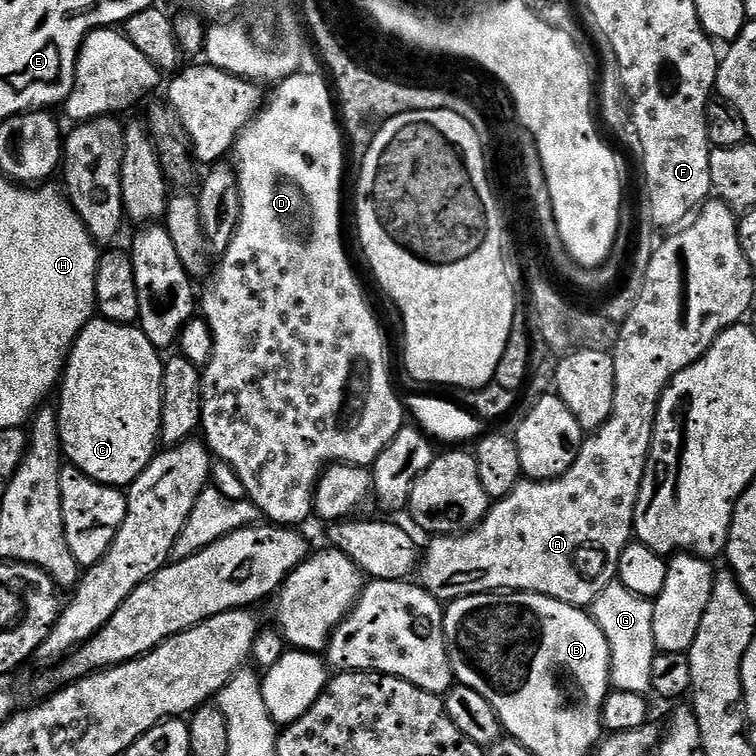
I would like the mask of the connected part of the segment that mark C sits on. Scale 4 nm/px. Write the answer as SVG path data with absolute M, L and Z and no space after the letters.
M93 318L72 343L58 385L60 404L56 408L56 421L63 459L94 482L124 490L136 481L142 470L146 470L161 443L164 360L139 326L132 325L131 328L116 322L112 318Z

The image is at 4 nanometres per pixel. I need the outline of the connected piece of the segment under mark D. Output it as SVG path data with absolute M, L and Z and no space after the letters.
M304 70L297 71L296 75L288 76L286 79L279 81L271 89L272 92L267 93L266 103L261 107L260 111L256 113L250 123L240 131L240 135L236 138L236 143L232 145L230 153L231 159L236 159L234 163L234 171L236 173L236 189L240 192L240 221L236 226L236 233L232 236L230 246L219 257L220 265L215 265L214 275L207 281L208 289L204 292L198 300L198 308L202 313L203 319L208 321L210 326L210 334L212 335L212 357L210 362L202 370L200 377L200 389L202 390L202 414L200 415L200 428L202 429L202 439L208 446L209 452L219 463L229 464L234 470L234 474L238 474L238 478L244 487L245 497L258 508L264 518L271 521L276 526L300 526L307 516L313 515L313 500L315 498L316 484L325 466L331 465L333 462L337 464L350 464L362 468L368 468L376 463L376 460L382 454L382 450L386 450L386 446L390 446L390 442L398 434L398 430L405 427L406 413L401 397L398 392L392 389L392 376L388 373L388 360L384 357L384 332L380 329L380 324L376 321L376 316L372 313L372 308L368 305L368 300L364 297L364 292L360 289L360 284L356 281L356 272L352 269L352 264L348 261L348 256L344 253L344 240L340 237L340 183L344 180L344 152L346 156L346 140L342 135L341 125L338 123L338 108L334 103L334 92L330 87L329 81L323 75L311 76L310 73Z

